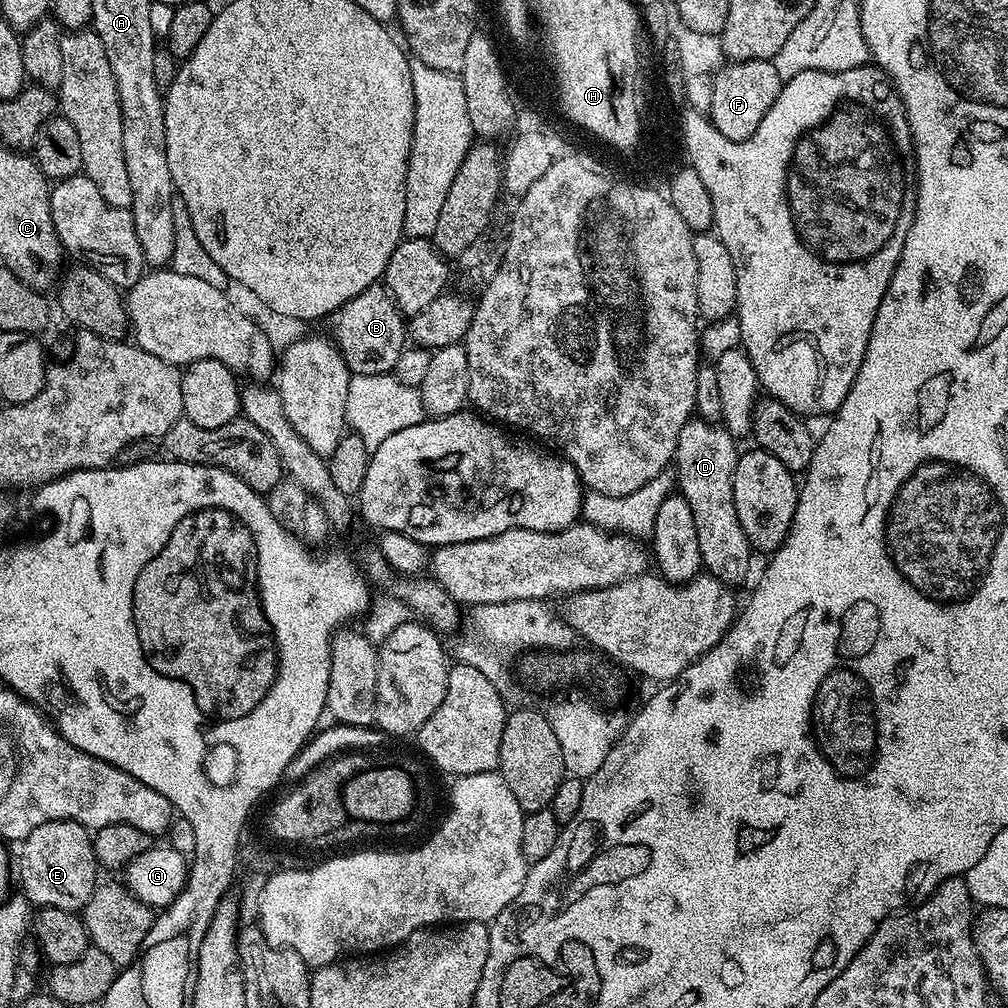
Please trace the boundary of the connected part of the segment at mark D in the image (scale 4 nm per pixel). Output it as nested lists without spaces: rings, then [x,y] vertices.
[[[699,418],[690,419],[686,426],[682,426],[674,457],[674,480],[679,495],[690,502],[690,514],[694,514],[701,565],[707,575],[718,578],[723,584],[736,586],[752,564],[754,549],[742,530],[742,522],[738,522],[738,510],[734,510],[732,475],[736,469],[738,447],[731,434],[720,426]]]

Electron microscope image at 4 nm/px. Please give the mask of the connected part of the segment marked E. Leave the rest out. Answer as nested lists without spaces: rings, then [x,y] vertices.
[[[73,820],[42,822],[25,840],[19,841],[20,888],[29,905],[79,913],[90,902],[98,883],[98,865],[92,832]]]

